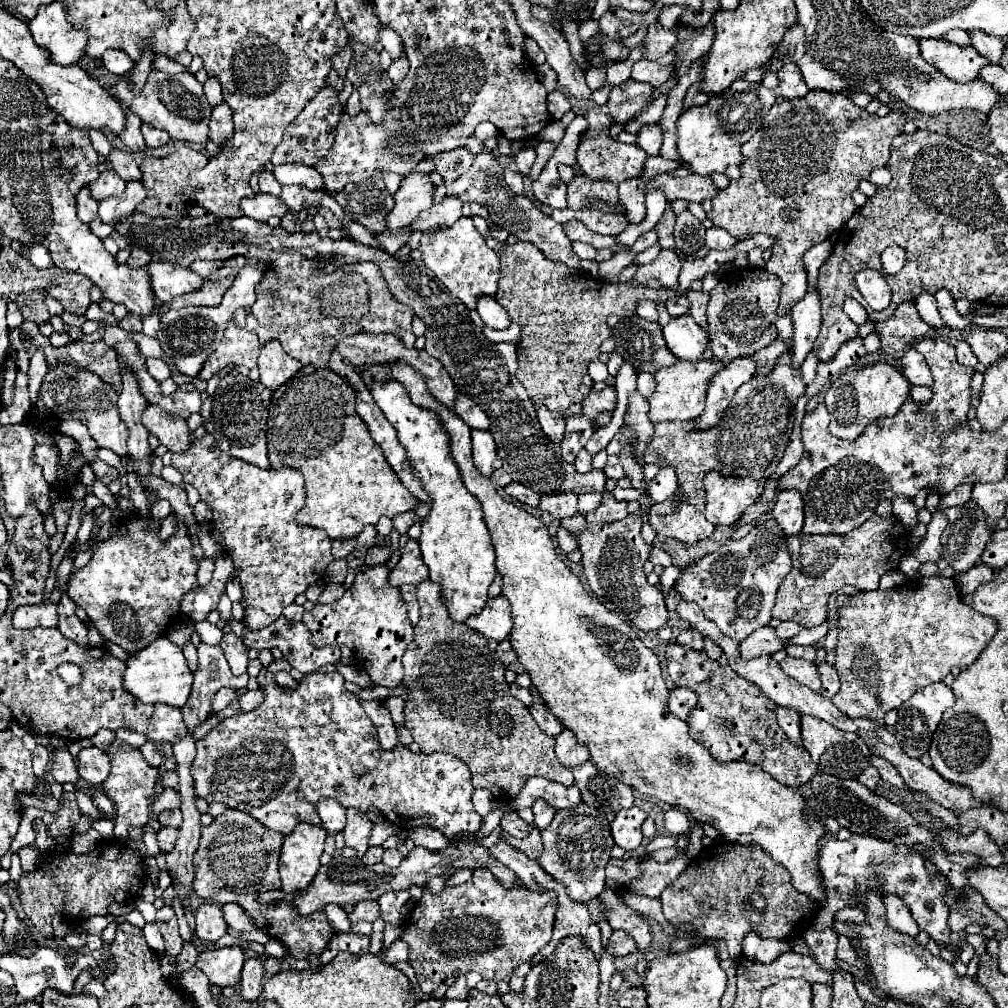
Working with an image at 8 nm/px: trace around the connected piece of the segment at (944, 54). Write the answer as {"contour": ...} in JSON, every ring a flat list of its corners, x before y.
{"contour":[[921,39,919,47,927,63,935,65,951,79,959,79,959,83,975,79,979,75,979,69,987,65,987,59,979,55,971,45,959,47,945,39]]}

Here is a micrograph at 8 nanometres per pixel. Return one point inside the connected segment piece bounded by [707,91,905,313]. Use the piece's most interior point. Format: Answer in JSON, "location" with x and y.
{"location":[800,168]}

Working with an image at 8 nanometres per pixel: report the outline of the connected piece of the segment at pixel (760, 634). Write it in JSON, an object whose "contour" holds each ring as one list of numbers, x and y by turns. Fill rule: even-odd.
{"contour":[[761,627,753,631,745,641,741,641,741,657,753,659,759,655,773,655,775,651,785,649,789,639,779,639,773,627]]}

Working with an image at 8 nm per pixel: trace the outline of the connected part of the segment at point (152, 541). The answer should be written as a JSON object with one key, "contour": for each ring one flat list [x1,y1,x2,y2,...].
{"contour":[[137,515,119,520,111,539,91,541,89,563,73,571,67,583,67,595,87,611,101,635,125,651,139,651,161,637,169,617,179,613,181,597,197,587,195,575,201,559,193,557,193,539,187,525,179,517,175,519,179,531,167,543,159,537,159,521,143,521]]}

